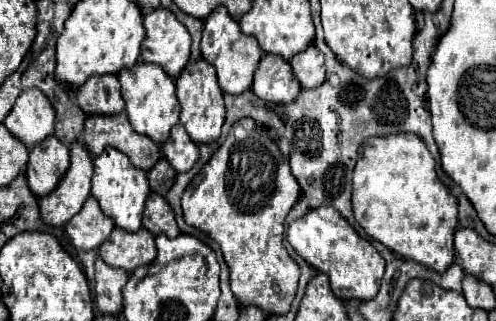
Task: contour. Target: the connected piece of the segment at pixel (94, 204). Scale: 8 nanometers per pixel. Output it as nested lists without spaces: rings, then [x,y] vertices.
[[[90,195],[84,203],[84,207],[64,225],[64,231],[78,251],[90,251],[98,249],[102,241],[110,237],[110,231],[114,229],[114,223],[102,213],[98,207],[98,201]]]

